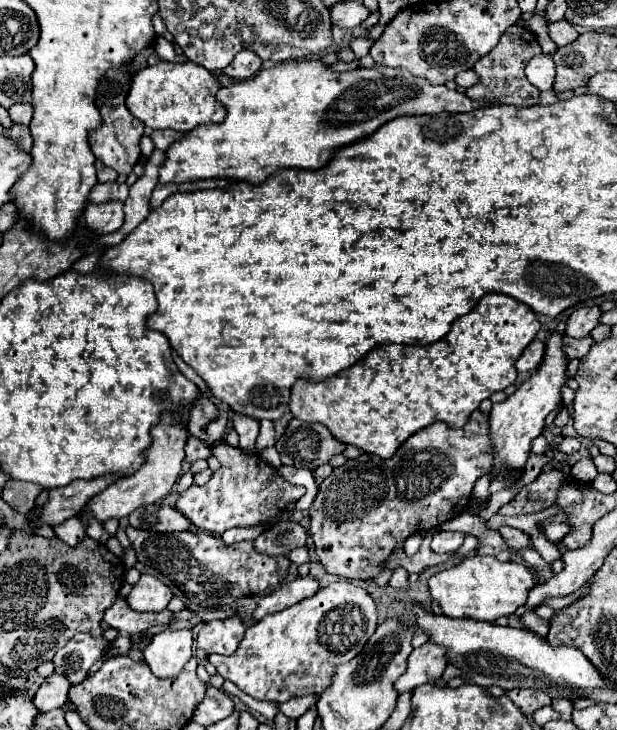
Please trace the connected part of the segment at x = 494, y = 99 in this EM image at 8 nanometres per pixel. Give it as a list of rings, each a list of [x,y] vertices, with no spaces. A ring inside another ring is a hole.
[[[513,25],[509,27],[503,37],[499,39],[499,43],[495,45],[493,51],[489,51],[483,59],[479,59],[479,63],[475,65],[475,71],[479,75],[479,83],[471,89],[465,91],[465,95],[469,99],[475,101],[483,101],[483,103],[491,103],[491,105],[517,105],[517,107],[529,107],[529,105],[537,105],[539,103],[539,91],[527,81],[525,77],[525,65],[531,57],[535,57],[537,53],[541,53],[541,47],[537,43],[535,33],[531,33],[527,27],[523,25]]]

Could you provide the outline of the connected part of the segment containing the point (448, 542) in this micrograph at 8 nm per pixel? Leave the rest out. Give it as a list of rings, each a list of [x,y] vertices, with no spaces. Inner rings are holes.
[[[439,531],[433,535],[431,541],[431,551],[433,553],[453,553],[463,545],[465,533],[457,533],[457,531]]]

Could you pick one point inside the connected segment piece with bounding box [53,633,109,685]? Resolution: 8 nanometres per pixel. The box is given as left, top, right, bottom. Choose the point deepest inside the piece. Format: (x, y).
(75, 659)

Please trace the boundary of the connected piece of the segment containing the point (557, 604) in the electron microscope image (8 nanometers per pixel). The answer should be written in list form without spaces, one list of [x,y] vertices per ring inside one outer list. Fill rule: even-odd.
[[[587,581],[587,583],[585,583],[585,585],[581,587],[581,589],[579,589],[575,593],[572,593],[571,595],[546,599],[544,605],[550,606],[554,610],[558,610],[567,605],[570,605],[573,601],[575,601],[578,597],[585,593],[585,591],[587,590],[587,585],[589,585],[589,581]]]

